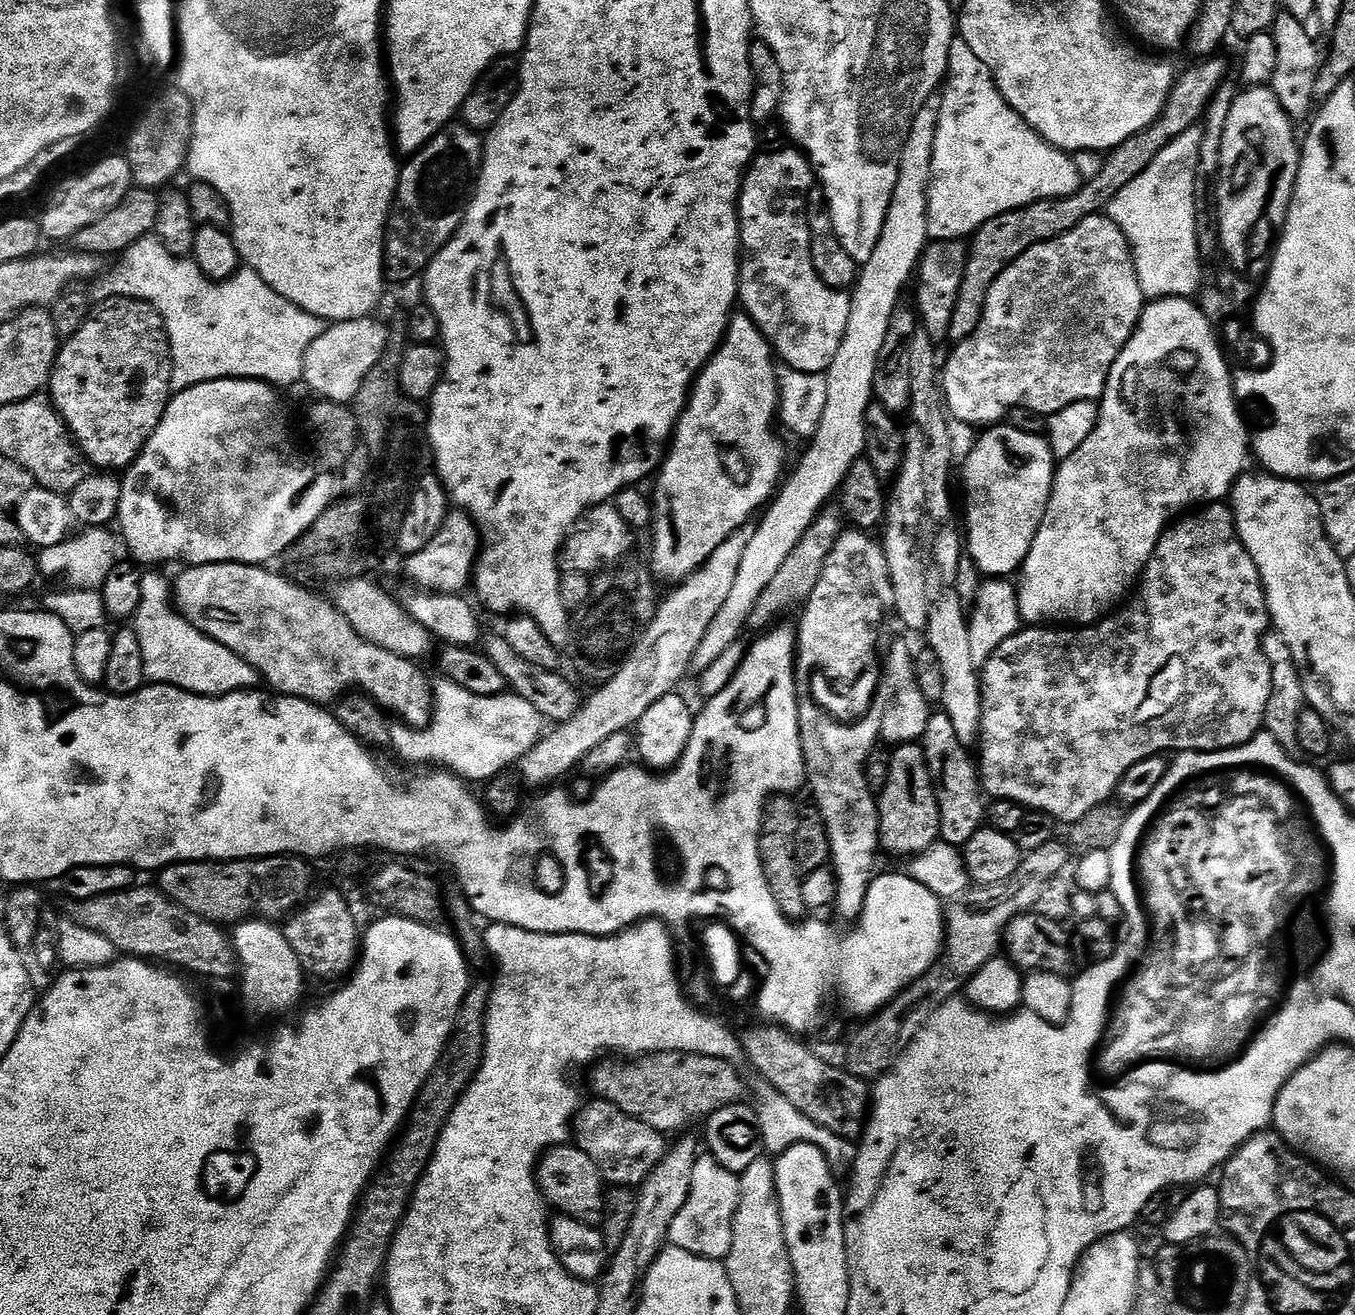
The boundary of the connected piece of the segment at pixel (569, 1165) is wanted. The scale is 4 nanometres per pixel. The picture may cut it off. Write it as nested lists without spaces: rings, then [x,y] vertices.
[[[571,1143],[558,1144],[541,1155],[535,1165],[536,1183],[540,1186],[540,1194],[549,1205],[552,1204],[561,1216],[569,1216],[578,1222],[588,1225],[599,1225],[604,1217],[604,1194],[606,1185],[600,1176],[598,1166],[582,1154],[582,1150]]]

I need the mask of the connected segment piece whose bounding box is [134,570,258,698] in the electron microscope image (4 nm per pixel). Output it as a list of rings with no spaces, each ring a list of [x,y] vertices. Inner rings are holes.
[[[148,570],[141,578],[142,602],[134,617],[142,646],[144,674],[152,684],[173,684],[199,696],[218,697],[257,687],[258,674],[234,650],[204,636],[174,607],[174,590],[160,570]]]

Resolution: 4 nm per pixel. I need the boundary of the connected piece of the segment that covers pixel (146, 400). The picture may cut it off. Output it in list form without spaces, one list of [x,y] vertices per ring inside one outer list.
[[[121,299],[113,308],[104,308],[100,313],[93,315],[78,330],[78,334],[67,337],[63,341],[64,345],[59,345],[56,353],[56,362],[52,365],[50,373],[50,389],[52,388],[51,403],[57,412],[67,424],[69,432],[78,441],[80,451],[84,453],[89,465],[95,466],[100,470],[126,470],[140,456],[141,450],[146,446],[146,442],[154,434],[154,430],[160,425],[160,419],[164,417],[164,411],[168,401],[172,399],[172,347],[168,344],[168,331],[164,329],[162,318],[151,306],[145,304],[143,300],[126,300]]]

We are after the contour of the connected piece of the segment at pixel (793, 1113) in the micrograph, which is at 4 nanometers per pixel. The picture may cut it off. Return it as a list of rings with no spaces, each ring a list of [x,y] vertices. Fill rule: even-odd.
[[[763,1082],[757,1083],[757,1085],[756,1121],[760,1127],[760,1140],[764,1144],[764,1152],[769,1157],[775,1158],[795,1144],[813,1144],[818,1146],[818,1150],[822,1150],[822,1154],[828,1159],[833,1176],[843,1178],[851,1173],[856,1162],[857,1150],[857,1145],[853,1141],[826,1130],[826,1126],[818,1126],[818,1122],[810,1122],[810,1118],[806,1118],[806,1114],[802,1114],[802,1110],[797,1110],[787,1098],[782,1098],[782,1094],[778,1094],[778,1090],[774,1090],[774,1086]]]

